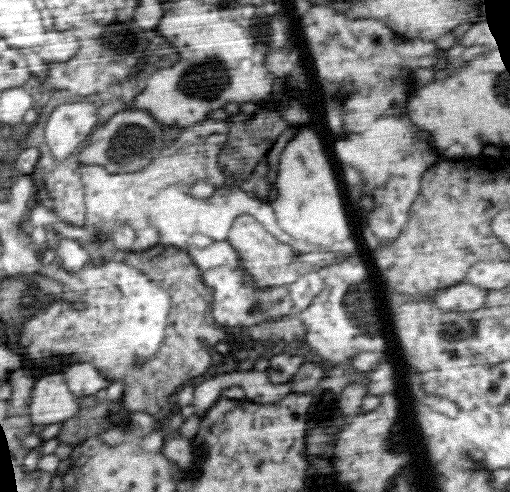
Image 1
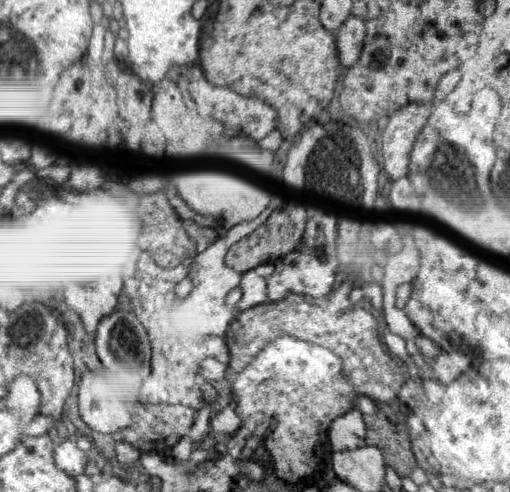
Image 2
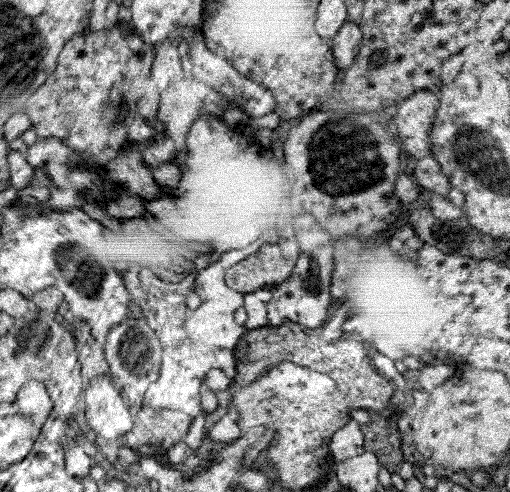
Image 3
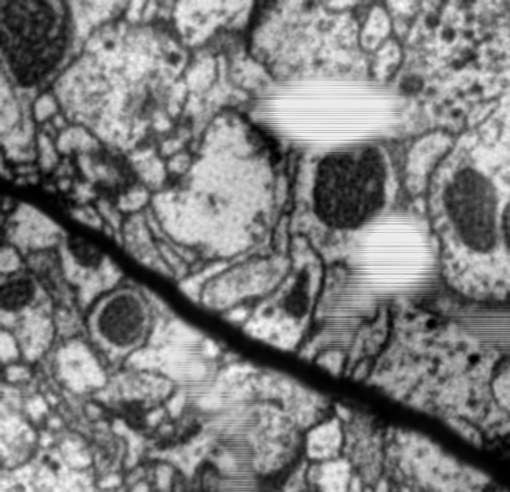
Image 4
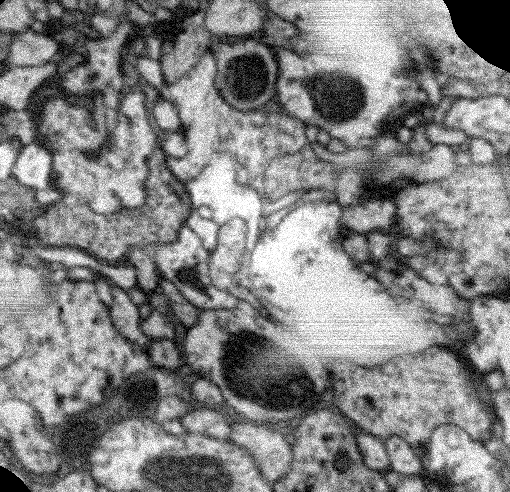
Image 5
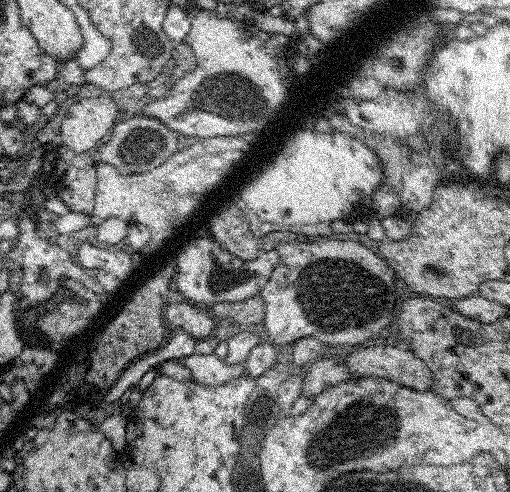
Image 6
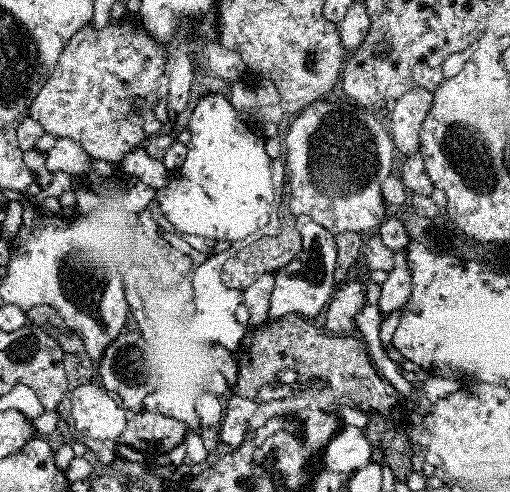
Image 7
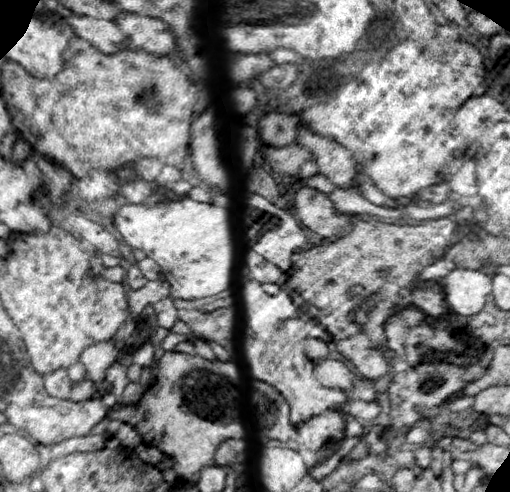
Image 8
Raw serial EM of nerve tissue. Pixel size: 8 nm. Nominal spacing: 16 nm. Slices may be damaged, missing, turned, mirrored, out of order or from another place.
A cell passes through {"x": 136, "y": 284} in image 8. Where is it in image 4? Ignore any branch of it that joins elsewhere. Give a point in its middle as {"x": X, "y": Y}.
{"x": 174, "y": 144}

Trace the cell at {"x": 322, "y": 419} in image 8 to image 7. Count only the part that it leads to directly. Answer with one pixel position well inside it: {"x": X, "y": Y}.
{"x": 149, "y": 433}

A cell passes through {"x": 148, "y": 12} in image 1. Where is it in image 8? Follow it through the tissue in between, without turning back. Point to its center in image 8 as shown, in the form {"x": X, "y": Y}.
{"x": 212, "y": 480}

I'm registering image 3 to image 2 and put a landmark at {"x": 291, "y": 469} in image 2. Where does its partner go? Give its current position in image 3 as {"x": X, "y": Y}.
{"x": 296, "y": 481}

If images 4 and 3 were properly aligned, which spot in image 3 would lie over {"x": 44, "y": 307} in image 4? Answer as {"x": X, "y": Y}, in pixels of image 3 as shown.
{"x": 65, "y": 345}

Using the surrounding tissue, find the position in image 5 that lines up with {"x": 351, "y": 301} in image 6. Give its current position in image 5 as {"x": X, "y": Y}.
{"x": 271, "y": 386}

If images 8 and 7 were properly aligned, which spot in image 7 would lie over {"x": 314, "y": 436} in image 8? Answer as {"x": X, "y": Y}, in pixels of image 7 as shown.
{"x": 150, "y": 428}

